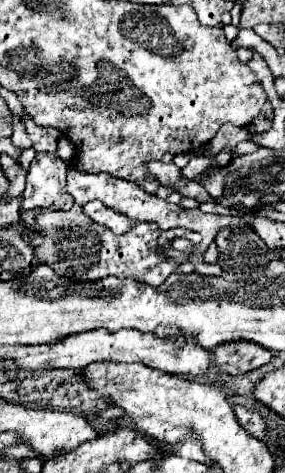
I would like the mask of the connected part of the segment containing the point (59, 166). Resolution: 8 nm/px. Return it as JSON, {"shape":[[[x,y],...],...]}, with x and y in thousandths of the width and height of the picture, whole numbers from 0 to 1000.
{"shape":[[[130,321],[123,338],[102,351],[95,368],[95,389],[81,406],[81,427],[74,427],[74,448],[88,448],[81,461],[109,474],[123,440],[179,440],[179,444],[242,444],[256,436],[256,419],[221,402],[228,397],[228,372],[235,372],[235,347],[221,338],[193,338],[193,326],[179,321]]]}

